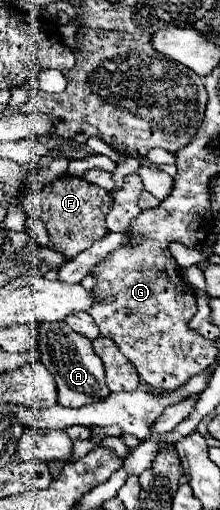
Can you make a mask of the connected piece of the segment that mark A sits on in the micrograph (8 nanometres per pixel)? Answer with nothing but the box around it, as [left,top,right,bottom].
[37,322,109,406]

